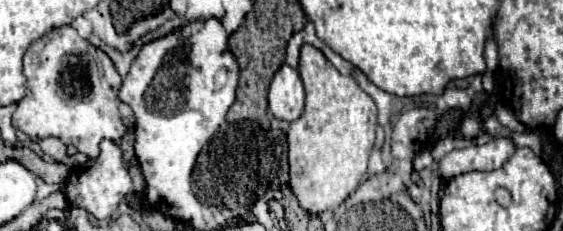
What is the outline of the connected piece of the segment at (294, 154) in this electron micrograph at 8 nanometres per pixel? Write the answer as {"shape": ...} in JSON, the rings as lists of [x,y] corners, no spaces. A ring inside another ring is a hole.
{"shape":[[[310,44],[300,48],[298,72],[306,88],[306,108],[288,130],[290,186],[300,206],[318,214],[336,210],[364,178],[376,136],[376,104],[352,76],[342,76]]]}

